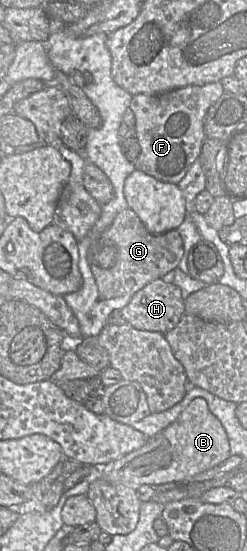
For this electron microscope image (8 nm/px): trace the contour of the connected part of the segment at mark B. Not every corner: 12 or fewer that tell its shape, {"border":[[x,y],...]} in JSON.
{"border":[[197,397],[144,446],[102,466],[137,490],[185,481],[230,456]]}

